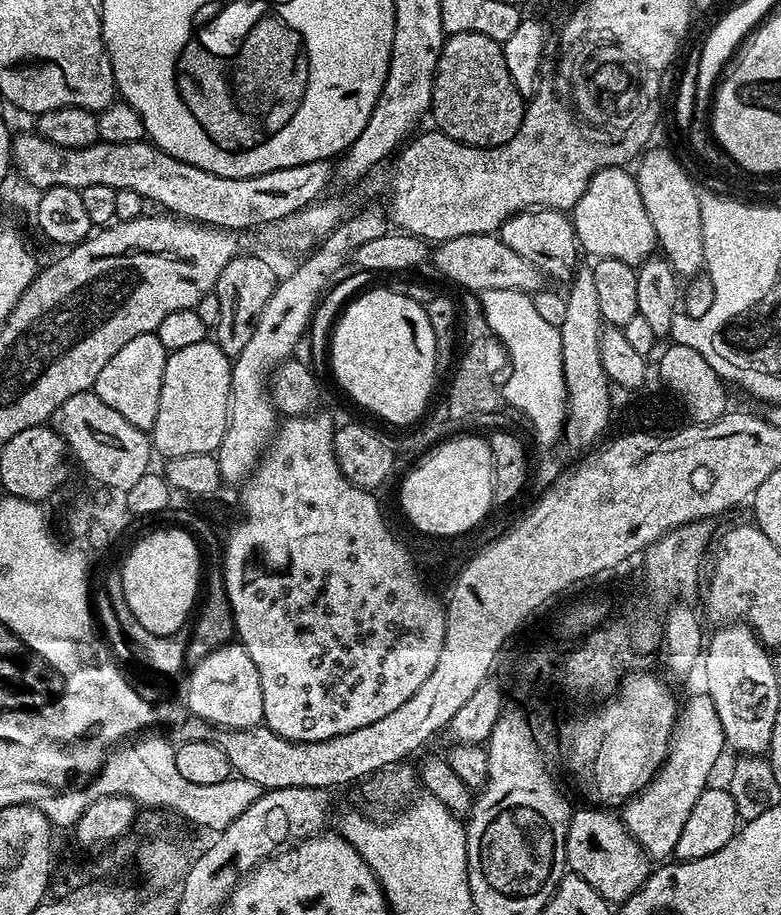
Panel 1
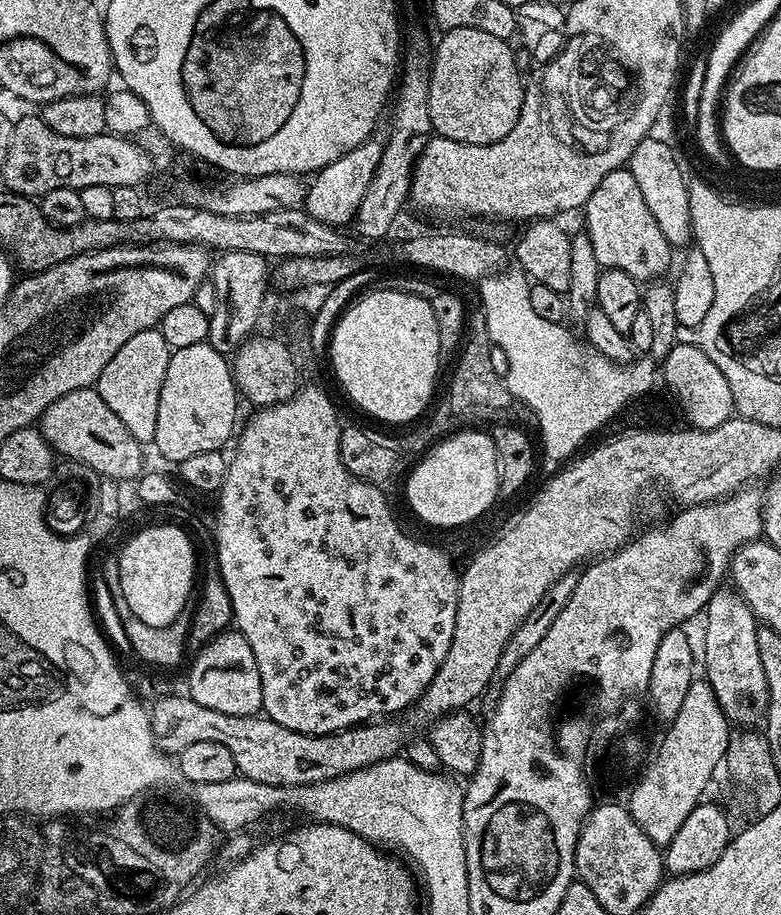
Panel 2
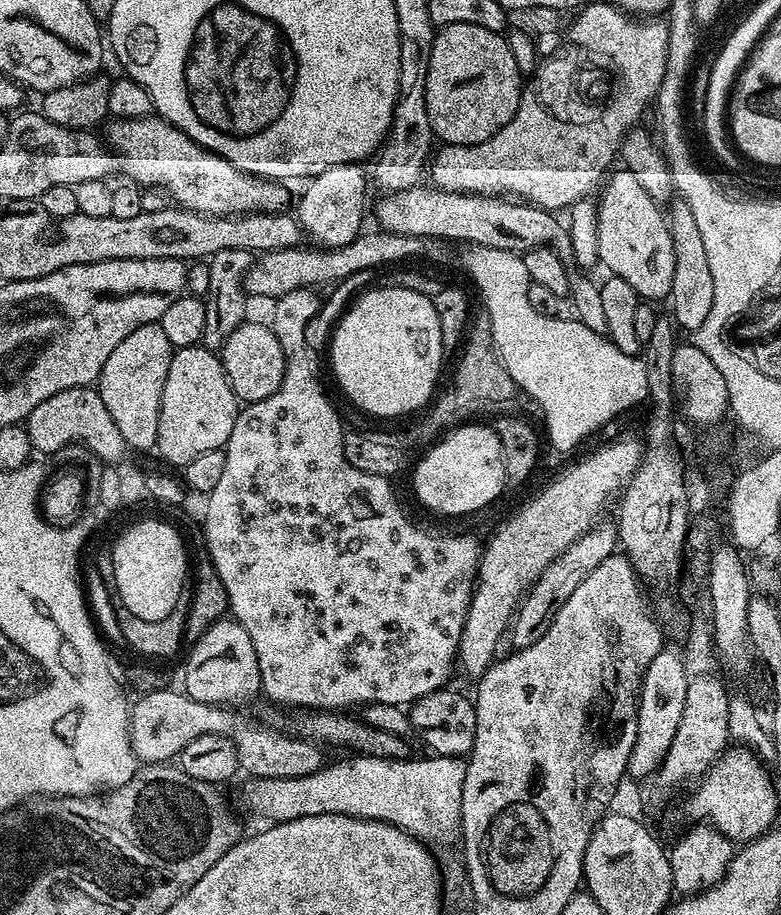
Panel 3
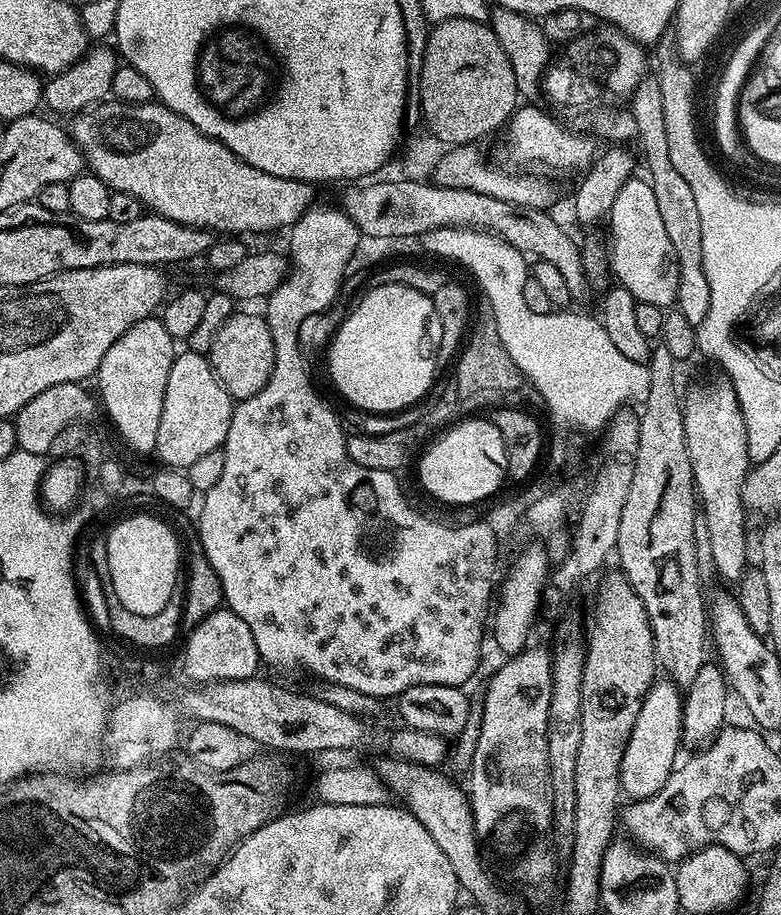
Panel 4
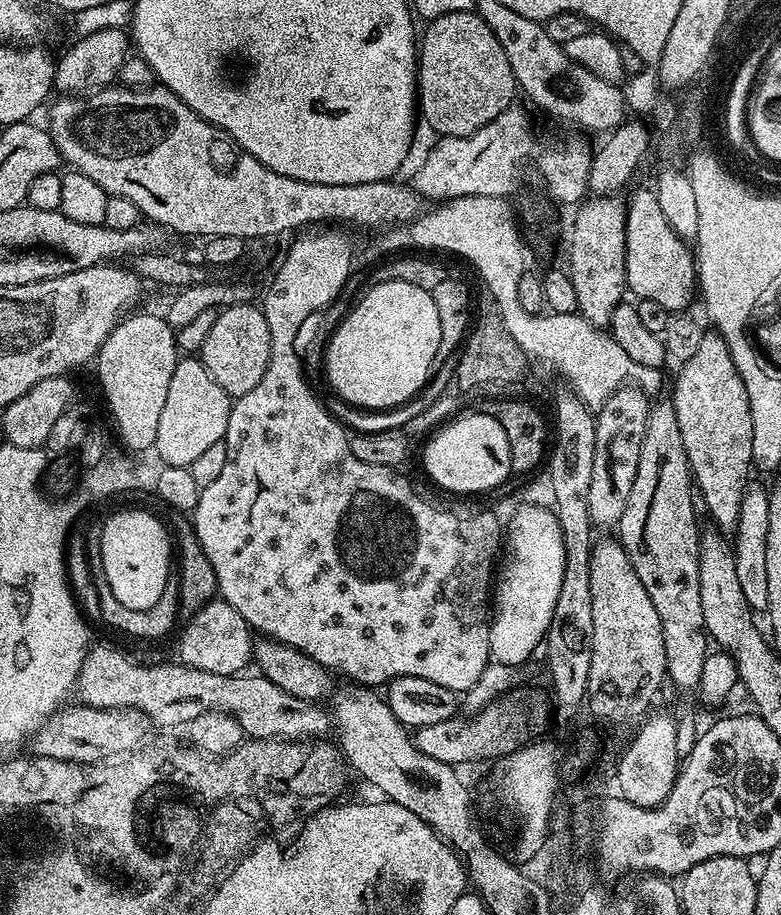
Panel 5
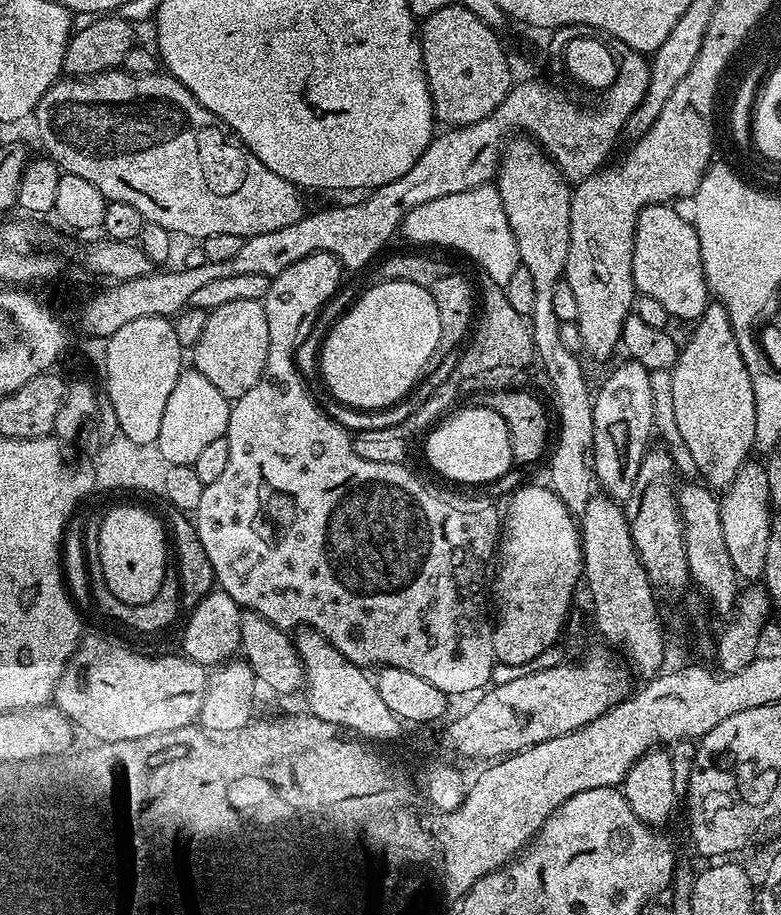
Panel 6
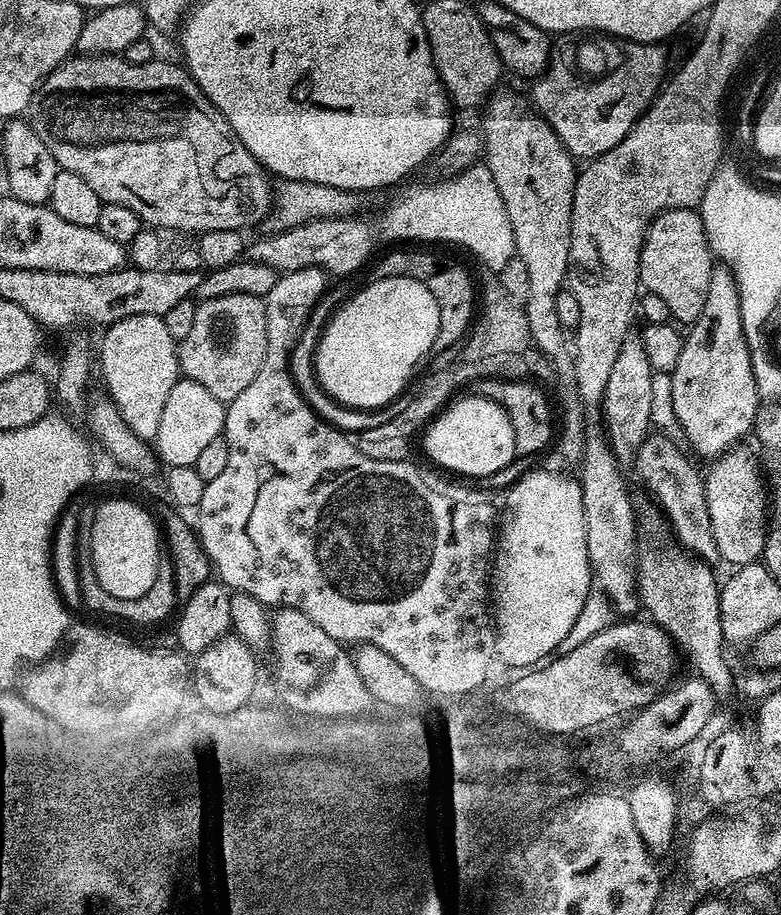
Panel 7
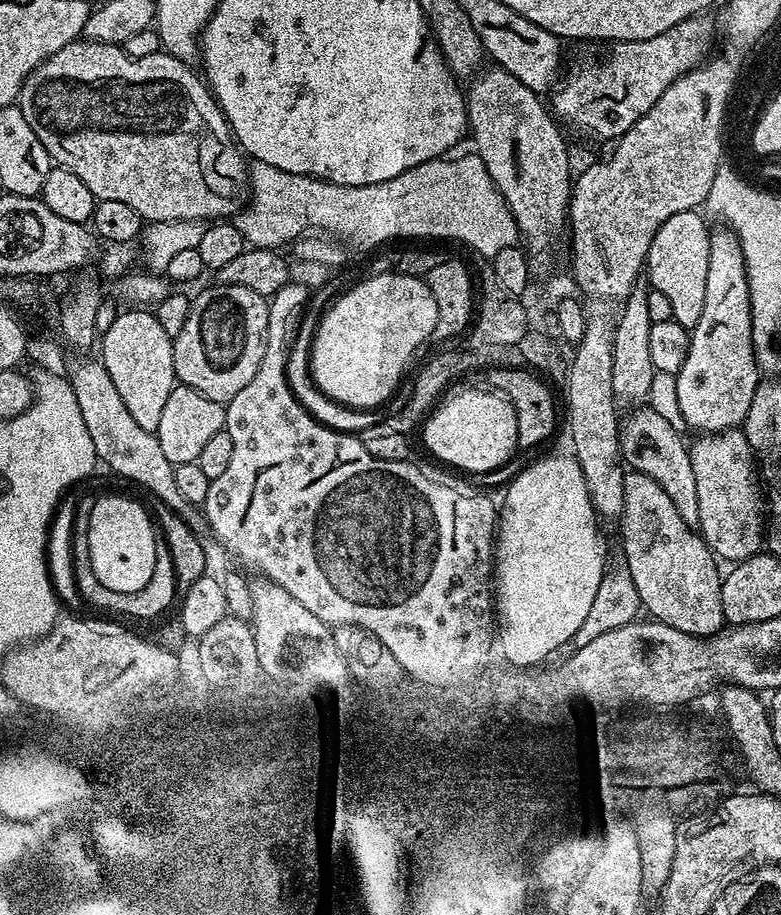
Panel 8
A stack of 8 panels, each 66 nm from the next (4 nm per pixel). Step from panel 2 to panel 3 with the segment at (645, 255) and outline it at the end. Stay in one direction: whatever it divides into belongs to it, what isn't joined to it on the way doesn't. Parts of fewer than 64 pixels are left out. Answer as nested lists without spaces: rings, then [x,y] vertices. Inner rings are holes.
[[[627,170],[614,172],[603,181],[604,193],[598,196],[596,206],[600,264],[608,267],[611,275],[626,278],[626,282],[634,286],[637,296],[645,301],[664,300],[671,294],[674,279],[674,242],[665,209],[646,192],[634,173]]]

